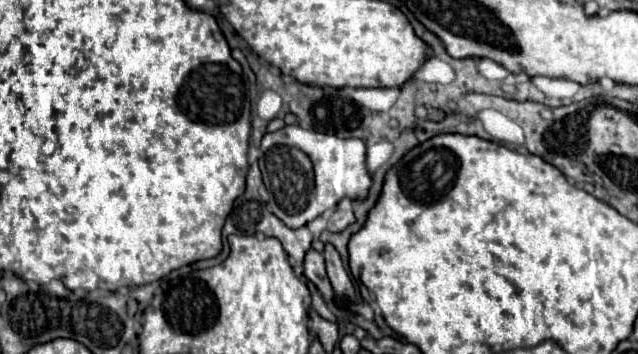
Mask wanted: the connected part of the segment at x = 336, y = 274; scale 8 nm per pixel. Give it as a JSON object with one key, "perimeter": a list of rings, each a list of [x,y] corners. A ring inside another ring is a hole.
{"perimeter":[[[330,242],[324,246],[324,260],[326,260],[328,278],[330,278],[332,288],[336,290],[336,294],[346,296],[346,292],[354,292],[352,282],[350,282],[350,278],[348,278],[344,266],[342,266],[342,260],[340,260],[336,248],[334,248]]]}

